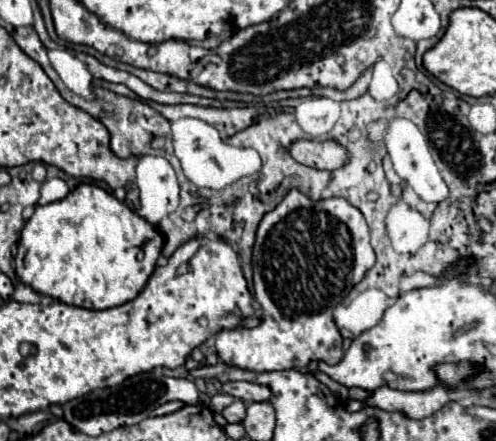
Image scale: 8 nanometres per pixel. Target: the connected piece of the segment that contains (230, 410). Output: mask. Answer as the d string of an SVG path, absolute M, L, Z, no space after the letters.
M233 401L229 407L223 409L223 417L229 423L241 423L245 419L245 403L243 401Z

